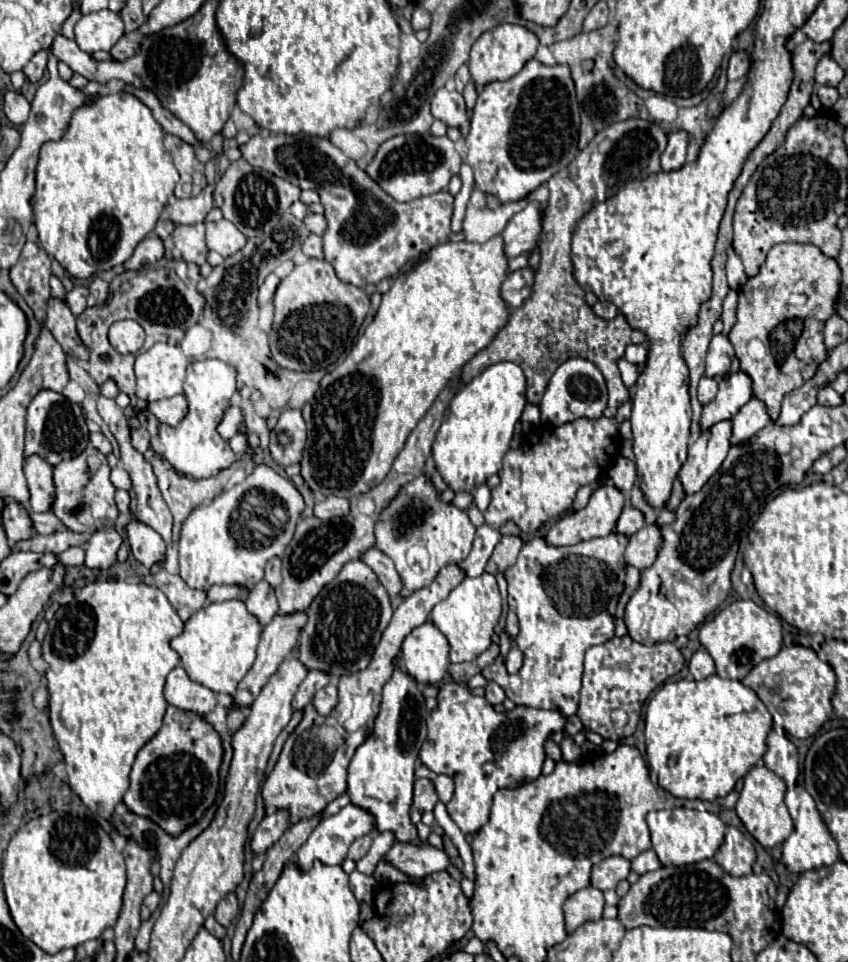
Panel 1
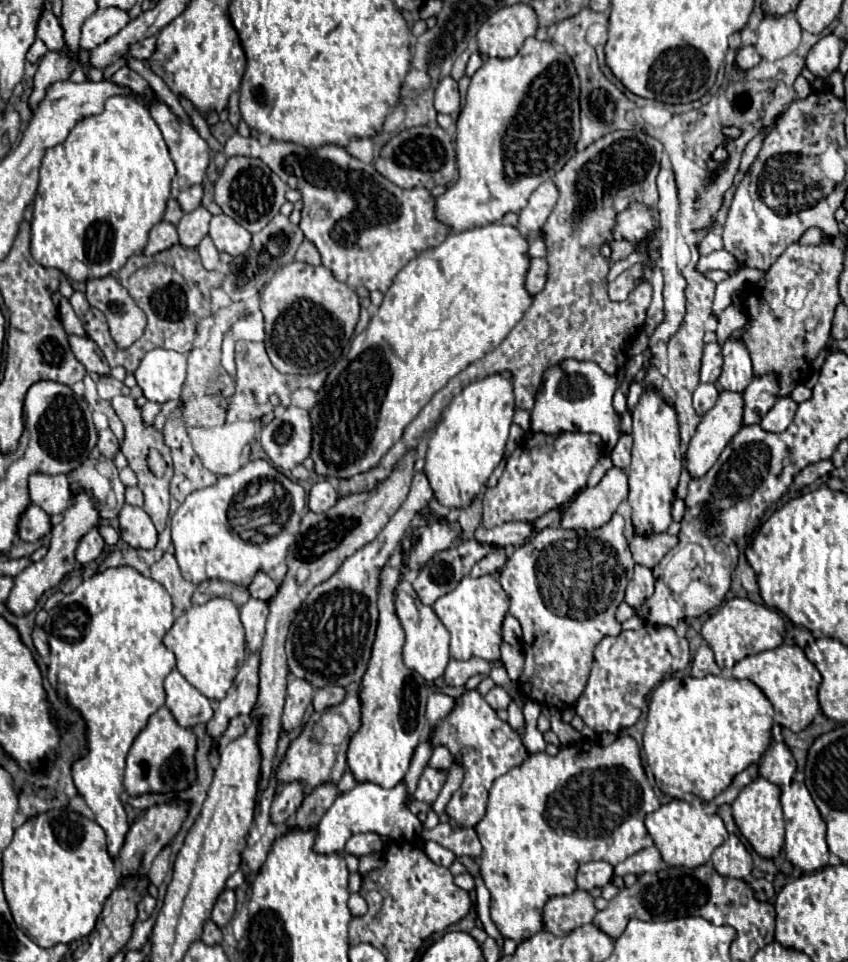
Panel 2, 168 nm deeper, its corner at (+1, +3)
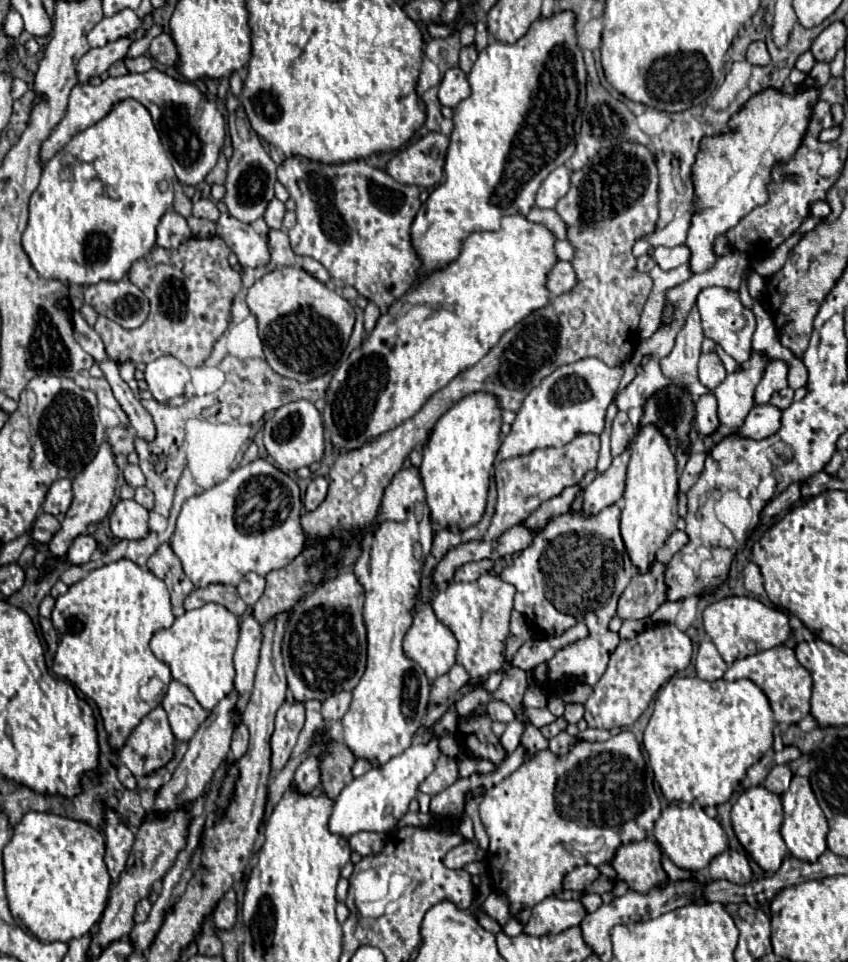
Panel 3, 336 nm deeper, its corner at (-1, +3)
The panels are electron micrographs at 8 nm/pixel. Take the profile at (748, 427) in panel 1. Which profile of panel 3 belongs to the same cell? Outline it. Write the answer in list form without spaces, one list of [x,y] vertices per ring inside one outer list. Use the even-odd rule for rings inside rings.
[[[771,360],[763,372],[763,378],[755,390],[755,402],[767,404],[771,394],[787,388],[787,370],[789,366],[783,360]]]

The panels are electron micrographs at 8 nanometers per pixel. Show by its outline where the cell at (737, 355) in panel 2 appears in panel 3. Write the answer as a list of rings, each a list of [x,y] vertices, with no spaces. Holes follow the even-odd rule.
[[[705,288],[697,296],[697,310],[701,314],[701,326],[707,338],[715,340],[737,364],[743,364],[749,360],[751,354],[751,336],[755,332],[755,314],[741,304],[739,292],[729,288]]]

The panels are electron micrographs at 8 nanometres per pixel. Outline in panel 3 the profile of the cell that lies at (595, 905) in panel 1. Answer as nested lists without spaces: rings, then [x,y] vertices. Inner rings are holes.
[[[555,896],[535,904],[523,932],[529,936],[559,934],[571,926],[579,926],[585,918],[585,908],[579,900],[559,900]]]

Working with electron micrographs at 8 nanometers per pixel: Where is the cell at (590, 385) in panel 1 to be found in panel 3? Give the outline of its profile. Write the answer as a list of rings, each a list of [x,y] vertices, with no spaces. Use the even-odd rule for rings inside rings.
[[[583,358],[579,362],[557,368],[553,374],[541,380],[537,388],[523,400],[517,416],[511,424],[511,432],[501,438],[497,462],[531,454],[537,448],[563,448],[579,434],[601,434],[605,426],[605,412],[611,404],[623,368],[609,368],[597,358]]]

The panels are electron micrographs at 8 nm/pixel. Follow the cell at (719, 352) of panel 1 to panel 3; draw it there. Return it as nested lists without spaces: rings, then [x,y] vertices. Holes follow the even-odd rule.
[[[715,352],[701,354],[701,360],[699,360],[699,382],[705,388],[709,388],[709,390],[717,388],[725,380],[725,376],[727,376],[725,366],[723,366],[721,358]]]

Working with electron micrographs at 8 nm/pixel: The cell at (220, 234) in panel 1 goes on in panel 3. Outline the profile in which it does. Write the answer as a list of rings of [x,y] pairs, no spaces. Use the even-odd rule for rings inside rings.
[[[221,214],[217,222],[217,236],[221,236],[237,254],[243,268],[261,268],[269,264],[267,242],[255,232],[251,224],[243,224],[231,214]]]

